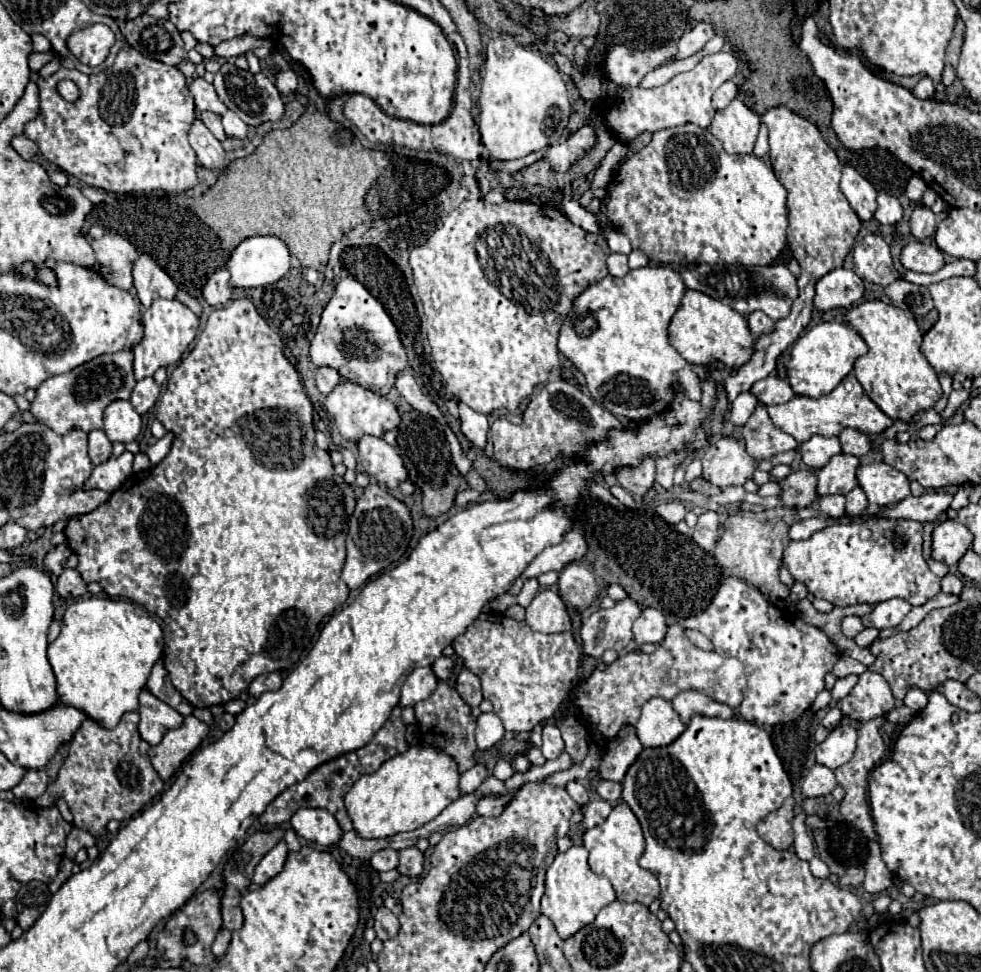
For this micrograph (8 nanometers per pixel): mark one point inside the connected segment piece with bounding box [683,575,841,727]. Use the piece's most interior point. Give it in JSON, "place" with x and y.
{"place":[786,660]}

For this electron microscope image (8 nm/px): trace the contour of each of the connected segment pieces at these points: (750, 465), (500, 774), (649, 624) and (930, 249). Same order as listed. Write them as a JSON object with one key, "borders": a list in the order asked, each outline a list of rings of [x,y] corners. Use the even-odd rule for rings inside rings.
{"borders":[[[[719,439],[703,453],[703,479],[717,487],[743,485],[753,477],[755,467],[755,459],[735,439]]],[[[499,759],[497,763],[495,763],[495,769],[493,769],[493,775],[502,781],[507,780],[512,777],[515,773],[515,769],[513,769],[513,765],[507,761],[507,759]]],[[[643,609],[641,617],[633,625],[633,637],[637,645],[661,643],[665,635],[667,635],[665,615],[657,609]]],[[[909,241],[901,251],[901,263],[907,271],[915,273],[937,273],[943,265],[943,251],[935,243]]]]}

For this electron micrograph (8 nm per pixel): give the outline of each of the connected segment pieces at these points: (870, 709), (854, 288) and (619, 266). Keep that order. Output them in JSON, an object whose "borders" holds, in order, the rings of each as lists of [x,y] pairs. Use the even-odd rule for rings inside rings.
{"borders":[[[[873,671],[859,675],[859,683],[853,687],[853,691],[837,703],[843,715],[849,715],[851,719],[859,721],[869,721],[879,715],[885,715],[893,709],[893,705],[895,697],[887,681]]],[[[833,269],[825,277],[821,277],[815,285],[813,307],[817,311],[831,309],[849,309],[855,301],[863,297],[863,279],[857,277],[849,269]]],[[[611,253],[607,257],[607,269],[609,269],[609,275],[613,277],[623,277],[629,273],[629,265],[627,265],[627,255],[621,255],[621,253]]]]}

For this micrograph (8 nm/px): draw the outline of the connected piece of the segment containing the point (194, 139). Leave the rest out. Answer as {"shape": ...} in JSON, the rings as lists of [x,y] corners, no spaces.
{"shape":[[[197,119],[189,131],[189,143],[193,151],[197,153],[199,163],[205,169],[217,169],[225,161],[225,151],[221,143],[211,135],[211,131],[203,125],[201,119]]]}

